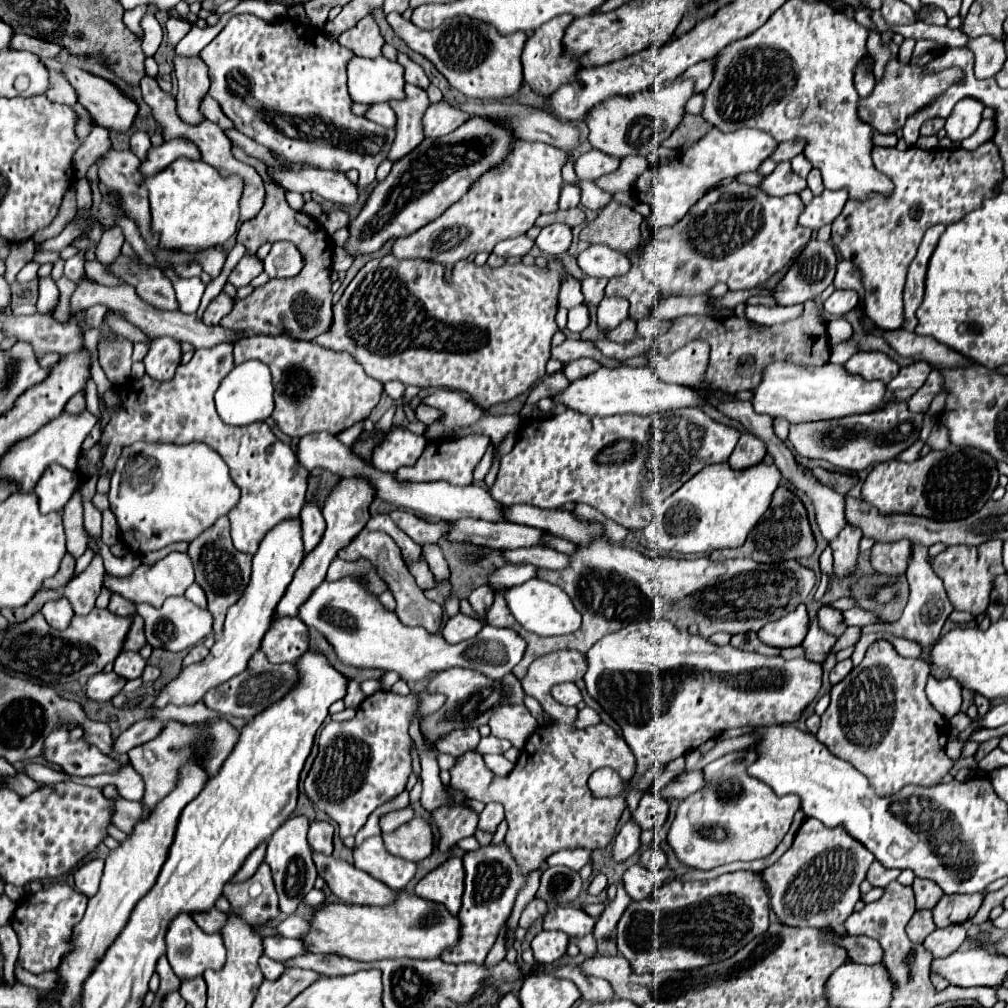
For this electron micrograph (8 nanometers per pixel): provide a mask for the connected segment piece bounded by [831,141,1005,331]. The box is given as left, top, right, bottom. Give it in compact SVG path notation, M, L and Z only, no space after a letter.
M991 141L983 143L975 151L965 151L965 149L937 149L937 151L923 151L923 149L885 149L885 147L875 147L873 149L873 161L875 167L887 175L893 185L893 197L889 201L869 201L869 205L853 205L847 201L843 207L841 215L833 221L833 231L831 231L831 241L839 249L843 259L853 261L857 267L861 267L861 273L865 277L865 313L867 317L875 323L877 329L881 331L897 331L905 323L903 315L903 285L905 285L905 275L907 267L913 261L917 247L925 235L925 231L937 223L951 225L959 221L965 213L975 209L983 199L991 199L999 195L999 183L1005 179L1003 173L1003 163L1001 157L997 157L997 149Z

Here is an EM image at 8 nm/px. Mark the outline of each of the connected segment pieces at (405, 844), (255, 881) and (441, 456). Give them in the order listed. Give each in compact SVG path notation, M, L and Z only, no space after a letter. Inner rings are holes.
M411 819L389 835L383 835L385 849L407 861L421 861L433 853L433 831L425 819Z
M263 863L251 879L243 883L229 881L223 887L223 897L227 897L233 909L239 909L243 913L245 921L257 925L267 923L281 913L277 909L277 891L273 885L273 877L269 873L269 867L265 867Z
M469 435L457 441L429 441L425 447L421 459L413 469L401 467L395 477L397 481L407 481L407 483L425 483L425 481L449 481L451 485L469 485L473 481L473 469L477 467L477 461L485 455L485 449L489 445L489 437L483 435Z

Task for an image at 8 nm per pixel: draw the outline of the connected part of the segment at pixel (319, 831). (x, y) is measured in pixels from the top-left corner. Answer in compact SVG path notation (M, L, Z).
M325 821L311 823L307 841L309 841L311 849L325 853L325 855L331 855L331 851L333 851L333 827Z

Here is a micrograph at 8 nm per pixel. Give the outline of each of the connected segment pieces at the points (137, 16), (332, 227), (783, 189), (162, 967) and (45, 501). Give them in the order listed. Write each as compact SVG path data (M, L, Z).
M135 7L135 9L123 13L123 23L125 23L135 35L143 35L143 31L141 31L141 27L139 27L139 21L141 21L141 17L145 15L145 11L147 11L147 7Z
M333 209L333 211L327 213L327 221L323 223L323 229L325 229L325 233L331 237L337 229L347 227L349 221L351 221L351 219L349 219L349 215L347 215L343 209Z
M779 163L777 169L771 175L767 175L761 185L761 189L765 193L775 195L775 197L783 197L789 193L801 193L805 187L807 187L805 179L801 179L793 173L791 163Z
M165 955L157 961L157 969L155 969L155 971L157 971L157 973L159 973L159 977L161 977L159 987L163 987L167 993L169 993L171 989L179 989L181 979L173 973L173 969L169 967L169 963L167 963L167 957L165 957Z
M49 465L33 489L39 499L39 511L43 515L61 511L65 507L65 501L69 501L73 495L73 489L77 489L77 483L79 481L75 471L69 471L61 465Z

